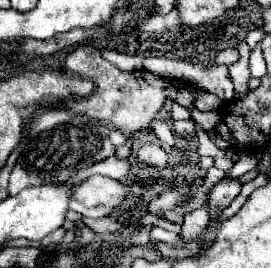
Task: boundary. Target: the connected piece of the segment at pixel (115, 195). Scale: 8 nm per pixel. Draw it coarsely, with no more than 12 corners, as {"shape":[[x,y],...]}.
{"shape":[[93,175],[73,187],[69,209],[107,217],[127,197],[115,179]]}

